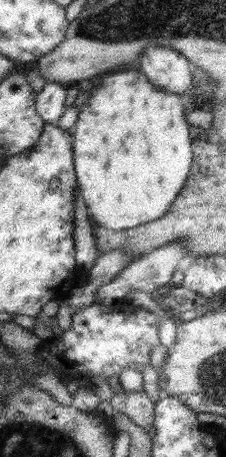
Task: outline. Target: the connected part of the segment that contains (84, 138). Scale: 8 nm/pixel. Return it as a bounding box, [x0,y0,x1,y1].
[71,67,194,231]

